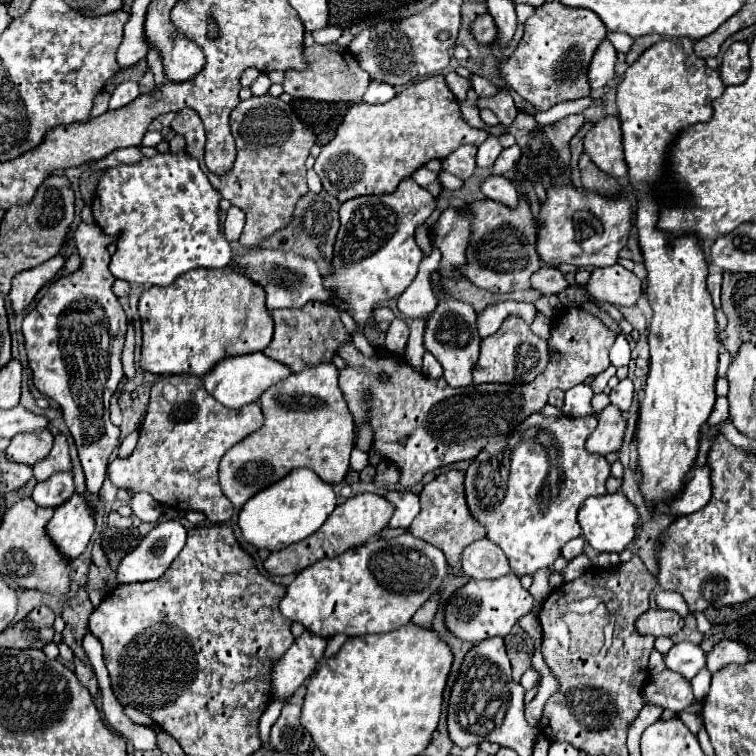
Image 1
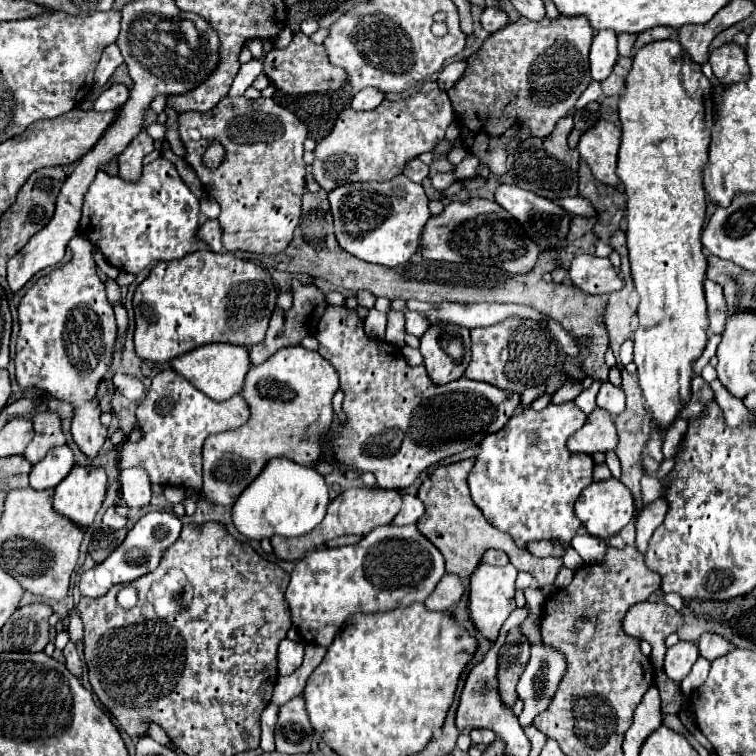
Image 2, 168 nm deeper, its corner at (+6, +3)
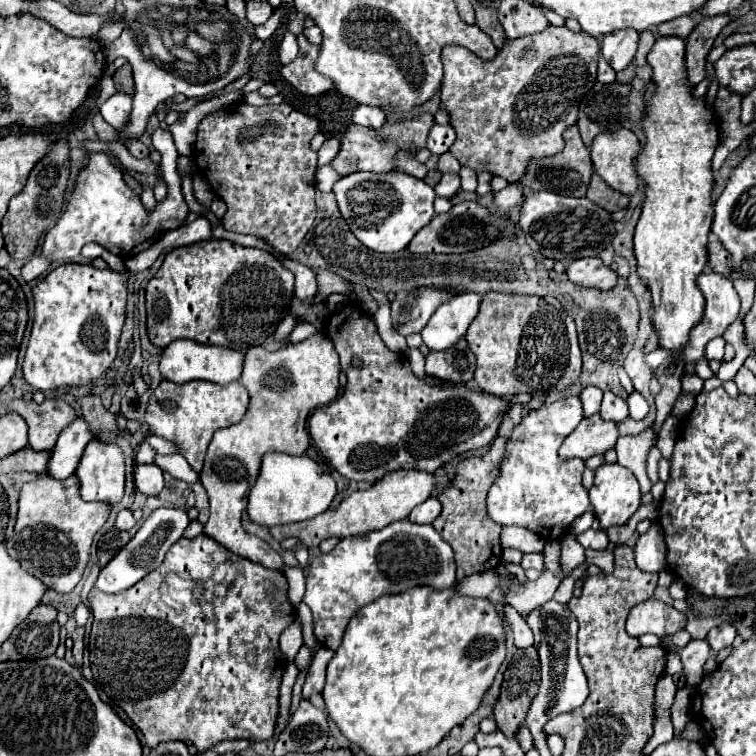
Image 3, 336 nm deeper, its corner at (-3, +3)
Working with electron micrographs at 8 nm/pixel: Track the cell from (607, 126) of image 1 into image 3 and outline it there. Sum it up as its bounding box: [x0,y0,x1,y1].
[591,129,639,195]

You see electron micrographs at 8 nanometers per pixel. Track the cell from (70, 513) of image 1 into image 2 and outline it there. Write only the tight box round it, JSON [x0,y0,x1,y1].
[54,465,108,527]

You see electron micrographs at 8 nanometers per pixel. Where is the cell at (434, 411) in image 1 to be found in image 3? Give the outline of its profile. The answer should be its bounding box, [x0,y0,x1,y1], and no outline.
[309,305,511,481]

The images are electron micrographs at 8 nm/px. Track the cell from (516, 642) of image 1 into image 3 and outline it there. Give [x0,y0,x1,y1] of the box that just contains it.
[495,645,539,737]

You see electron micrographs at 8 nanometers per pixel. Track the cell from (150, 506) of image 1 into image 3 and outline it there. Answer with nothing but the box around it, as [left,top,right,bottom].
[135,463,165,495]

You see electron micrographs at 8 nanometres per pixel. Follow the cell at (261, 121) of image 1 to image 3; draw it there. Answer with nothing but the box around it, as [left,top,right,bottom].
[195,101,319,255]

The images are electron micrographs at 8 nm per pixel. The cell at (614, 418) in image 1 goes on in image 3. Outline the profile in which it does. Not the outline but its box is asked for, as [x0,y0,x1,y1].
[559,415,619,459]

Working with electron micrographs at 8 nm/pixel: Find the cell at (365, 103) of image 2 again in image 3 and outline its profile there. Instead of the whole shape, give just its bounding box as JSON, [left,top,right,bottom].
[353,105,385,129]

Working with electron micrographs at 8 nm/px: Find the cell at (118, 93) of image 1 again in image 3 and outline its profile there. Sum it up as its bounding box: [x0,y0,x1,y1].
[101,93,131,129]

